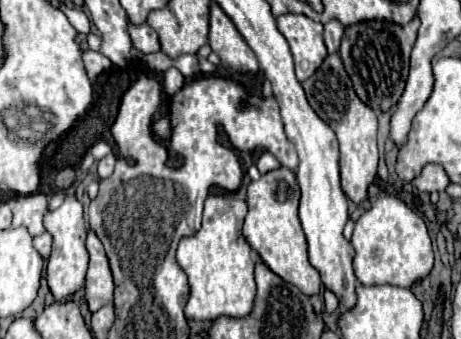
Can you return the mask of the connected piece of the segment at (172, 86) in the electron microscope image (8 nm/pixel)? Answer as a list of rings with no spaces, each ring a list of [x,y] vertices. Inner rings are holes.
[[[171,67],[164,73],[164,89],[169,96],[173,96],[185,84],[185,77],[175,67]]]

